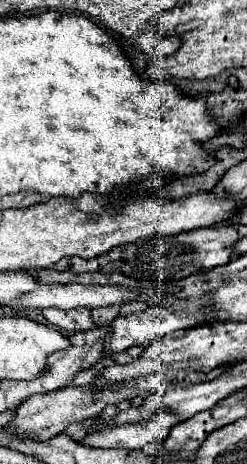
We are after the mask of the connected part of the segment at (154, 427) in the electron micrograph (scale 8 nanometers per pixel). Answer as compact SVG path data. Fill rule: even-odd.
M159 410L151 420L139 424L125 424L117 428L105 428L95 434L87 434L85 446L93 448L145 448L149 444L163 444L171 426L181 422L169 410Z

